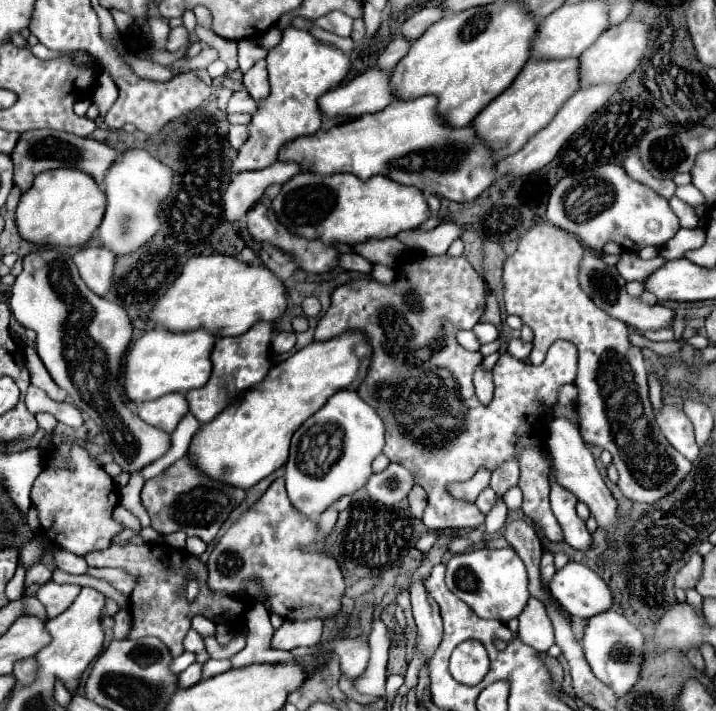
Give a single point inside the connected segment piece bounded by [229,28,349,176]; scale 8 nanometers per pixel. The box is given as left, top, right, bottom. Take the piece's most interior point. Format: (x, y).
(300, 68)

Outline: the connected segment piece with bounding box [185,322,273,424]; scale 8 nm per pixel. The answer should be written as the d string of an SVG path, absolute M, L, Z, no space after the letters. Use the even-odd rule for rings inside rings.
M257 322L253 328L249 328L245 334L235 336L235 338L217 338L213 352L211 352L211 362L213 362L213 372L209 382L203 388L189 390L185 394L189 402L189 412L199 420L199 422L209 422L213 420L225 406L229 406L237 396L247 392L249 388L257 386L269 372L271 362L269 362L269 344L271 344L273 328L269 322Z

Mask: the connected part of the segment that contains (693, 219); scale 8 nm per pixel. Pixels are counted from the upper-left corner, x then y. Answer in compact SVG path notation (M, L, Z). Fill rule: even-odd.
M673 196L673 198L669 200L669 206L671 206L671 210L677 214L677 218L681 220L681 226L683 226L683 228L695 228L695 226L697 226L699 218L697 218L693 206L685 204L685 202L679 200L677 196Z

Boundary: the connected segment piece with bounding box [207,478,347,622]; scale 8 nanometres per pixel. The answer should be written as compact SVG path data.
M277 478L257 504L245 510L215 544L207 560L209 588L241 596L241 582L255 576L271 600L271 612L283 620L333 618L341 610L341 598L347 586L337 562L325 556L325 552L313 550L317 534L317 522L293 508L285 492L285 480Z

